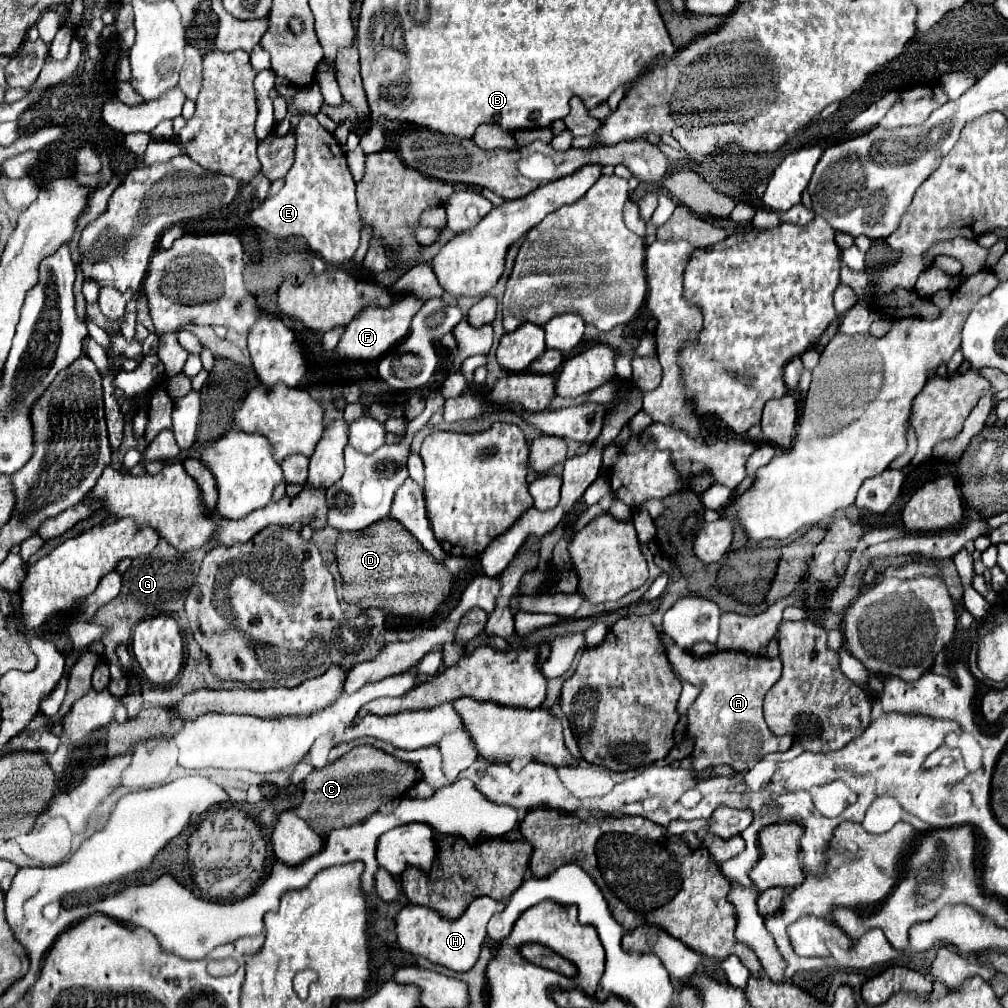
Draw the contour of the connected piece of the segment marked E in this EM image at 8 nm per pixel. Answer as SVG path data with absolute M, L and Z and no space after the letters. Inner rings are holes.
M308 112L300 114L296 138L296 160L286 174L284 188L256 206L250 212L250 218L254 224L278 238L306 238L308 246L328 264L344 264L354 256L362 230L356 182L348 170L344 150L338 140L318 124L316 116Z

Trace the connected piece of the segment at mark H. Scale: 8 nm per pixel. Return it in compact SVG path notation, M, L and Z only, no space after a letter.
M478 896L466 908L466 912L456 920L446 920L438 912L424 908L424 906L404 906L396 914L396 938L398 938L400 948L410 954L418 954L422 958L428 958L434 964L446 966L456 972L466 972L476 964L476 960L480 956L480 948L486 938L488 920L494 914L502 912L504 906L506 906L504 900Z

